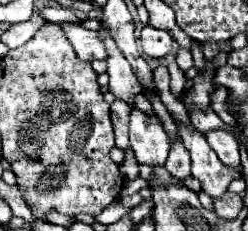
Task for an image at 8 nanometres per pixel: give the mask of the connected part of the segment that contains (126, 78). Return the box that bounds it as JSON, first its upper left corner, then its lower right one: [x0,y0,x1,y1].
[97,25,141,107]

